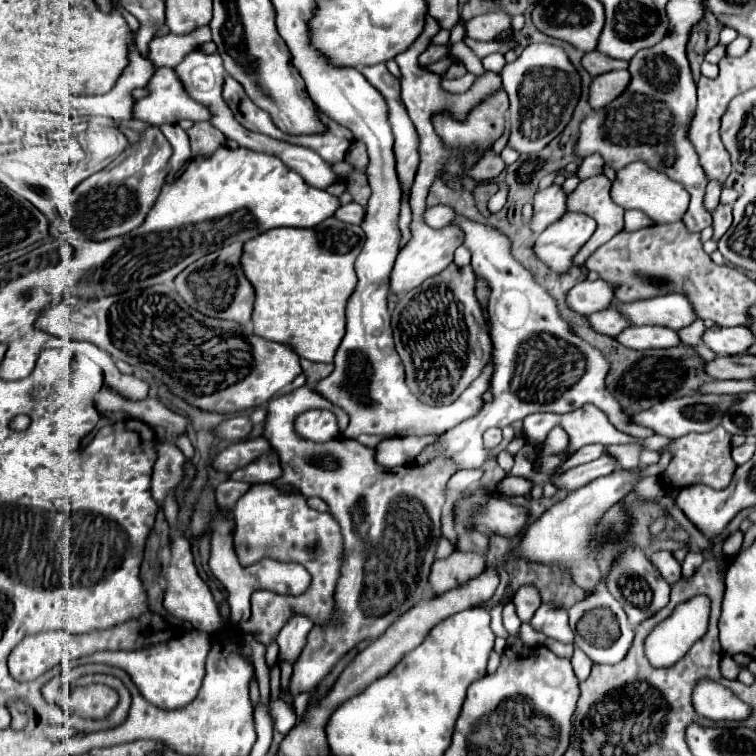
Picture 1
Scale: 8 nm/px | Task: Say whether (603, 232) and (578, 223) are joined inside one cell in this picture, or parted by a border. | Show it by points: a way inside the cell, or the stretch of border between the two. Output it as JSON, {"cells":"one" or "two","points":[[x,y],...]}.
{"cells":"two","points":[[567,211],[586,214],[593,218],[597,224],[592,237],[584,244],[583,248],[580,248],[578,254],[572,258],[573,265]]}

